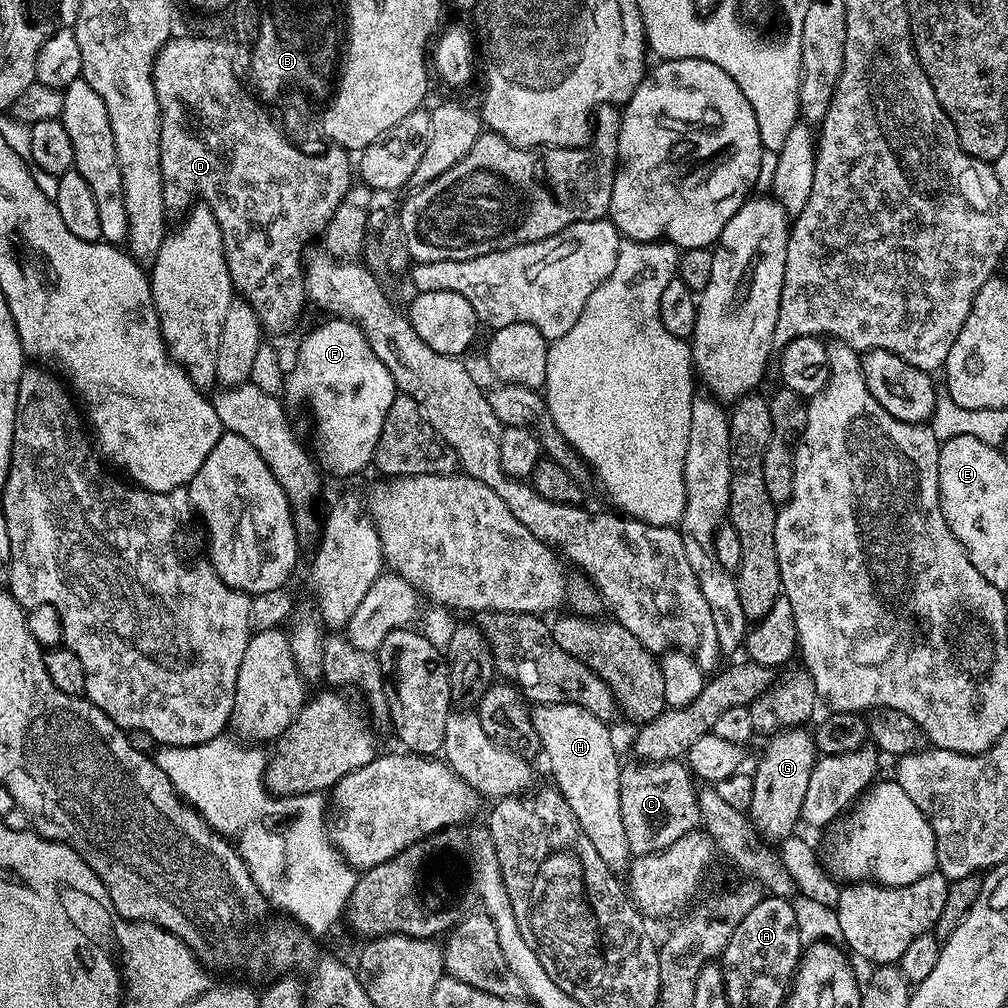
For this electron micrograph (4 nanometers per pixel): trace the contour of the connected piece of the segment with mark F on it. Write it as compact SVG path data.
M328 318L314 329L296 352L296 365L286 376L286 396L305 400L316 419L316 440L326 469L336 476L352 476L376 458L382 422L398 389L390 370L382 366L364 331L352 320Z

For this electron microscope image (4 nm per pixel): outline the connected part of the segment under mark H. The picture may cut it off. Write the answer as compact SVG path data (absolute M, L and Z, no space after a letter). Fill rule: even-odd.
M538 704L531 713L543 755L548 755L552 776L556 779L554 787L566 798L570 810L574 810L574 818L578 818L582 830L586 830L586 838L594 842L594 850L598 850L602 862L606 862L612 872L627 873L633 855L622 826L622 763L616 757L616 744L608 729L611 727L577 704Z

